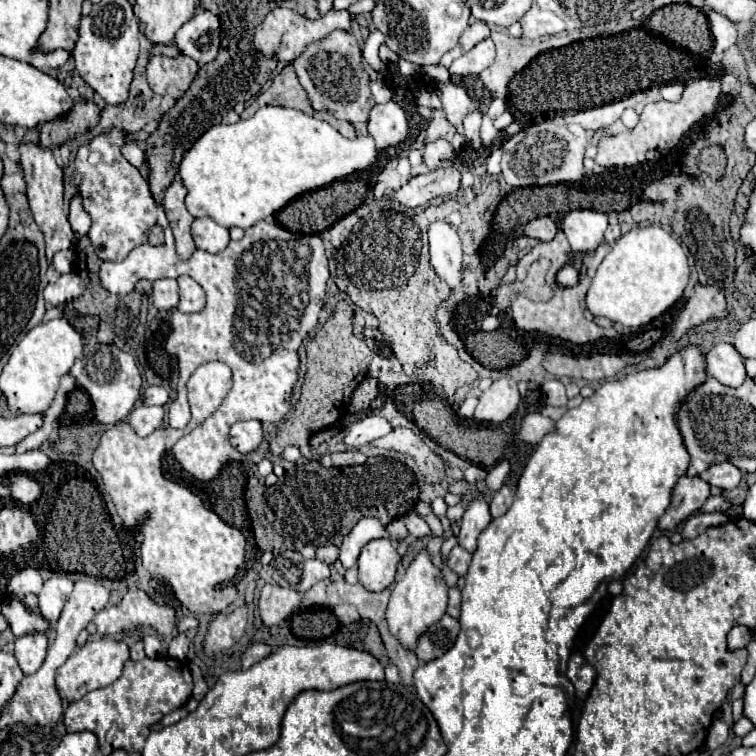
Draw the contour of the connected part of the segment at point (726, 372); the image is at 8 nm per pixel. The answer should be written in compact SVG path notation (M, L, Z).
M718 343L706 353L706 371L728 387L740 387L748 377L744 357L730 343Z

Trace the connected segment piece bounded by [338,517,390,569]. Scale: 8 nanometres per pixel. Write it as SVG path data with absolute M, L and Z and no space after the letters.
M364 517L356 523L356 527L352 527L352 531L344 537L344 543L340 547L340 561L344 565L344 569L350 569L356 565L358 561L358 555L362 551L362 547L372 541L372 539L380 539L380 537L386 537L390 539L390 533L388 529L374 517Z

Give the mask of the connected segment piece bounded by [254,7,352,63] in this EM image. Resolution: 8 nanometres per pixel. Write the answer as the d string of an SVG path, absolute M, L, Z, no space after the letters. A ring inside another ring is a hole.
M278 7L274 11L270 11L264 19L264 23L256 29L254 33L254 45L260 53L264 53L266 57L278 57L278 61L286 61L292 63L310 43L324 39L326 35L330 35L330 31L334 29L350 29L352 17L348 11L336 11L330 9L326 15L322 15L320 19L308 19L292 9L284 9Z

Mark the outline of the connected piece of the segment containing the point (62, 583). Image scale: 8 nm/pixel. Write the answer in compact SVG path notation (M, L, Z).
M58 573L44 581L44 587L38 597L40 597L40 613L48 621L58 621L58 617L64 609L64 603L68 599L68 595L72 593L72 587L74 587L74 583L64 573Z

